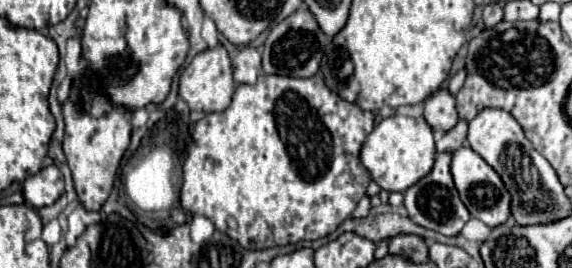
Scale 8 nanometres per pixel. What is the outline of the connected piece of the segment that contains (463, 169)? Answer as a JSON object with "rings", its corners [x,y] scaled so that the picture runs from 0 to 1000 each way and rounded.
{"rings":[[[806,549],[792,571],[788,593],[788,646],[795,668],[795,698],[802,713],[802,735],[809,750],[809,765],[816,772],[816,787],[823,795],[823,810],[841,817],[848,840],[855,840],[858,854],[883,832],[890,817],[890,720],[879,690],[879,675],[872,668],[872,653],[844,601],[841,578],[834,578],[823,549]]]}

